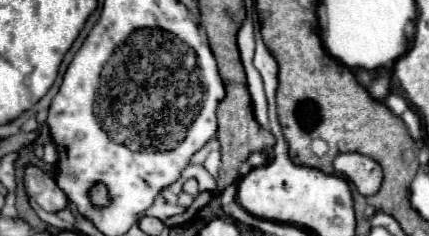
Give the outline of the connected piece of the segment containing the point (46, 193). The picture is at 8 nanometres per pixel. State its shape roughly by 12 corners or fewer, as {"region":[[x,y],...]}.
{"region":[[35,165],[25,169],[27,195],[49,213],[67,205],[55,179]]}

